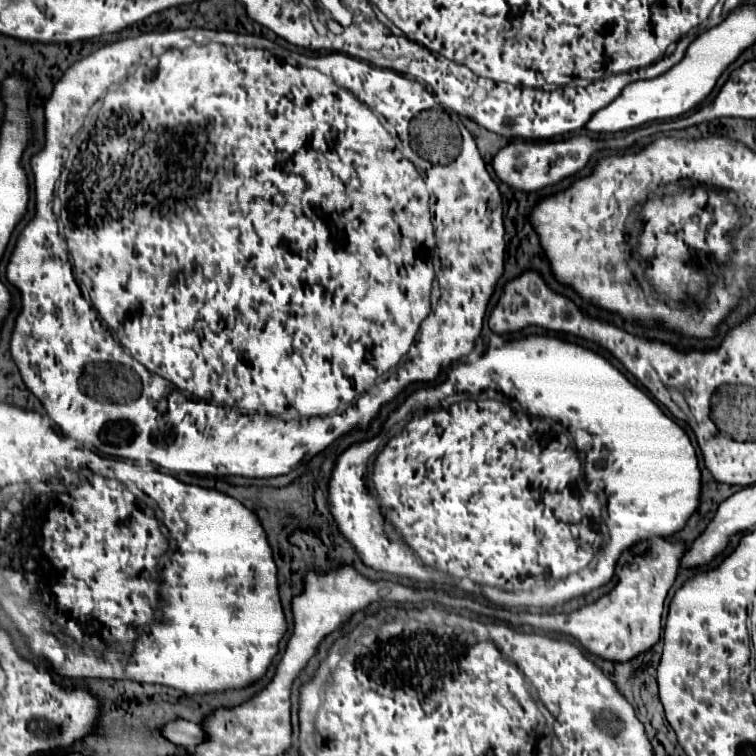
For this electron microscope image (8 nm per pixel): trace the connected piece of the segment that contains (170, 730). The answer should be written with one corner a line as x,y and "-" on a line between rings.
173,720
169,724
165,724
161,728
163,736
169,738
173,744
181,744
181,746
187,746
187,748
195,748
199,746
207,736
203,734
203,726
201,724
195,724
195,722
187,722
187,720

